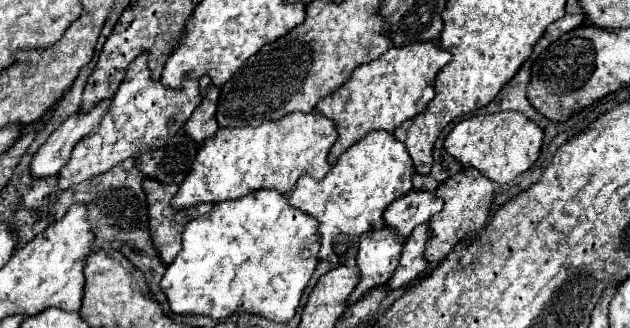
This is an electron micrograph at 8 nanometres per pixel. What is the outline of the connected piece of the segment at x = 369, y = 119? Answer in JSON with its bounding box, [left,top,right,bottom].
[317,40,451,164]

